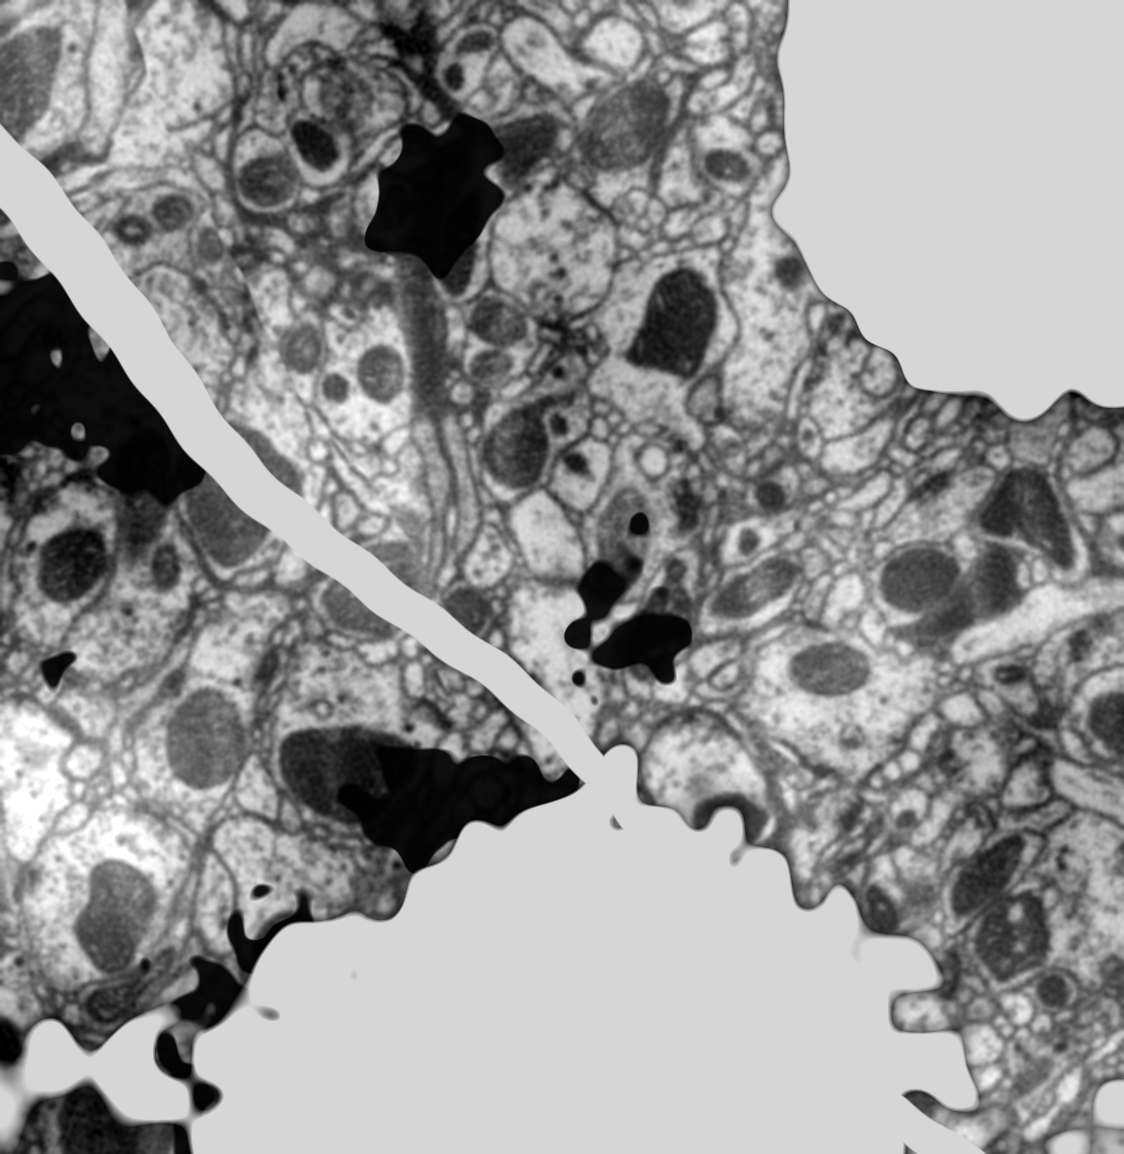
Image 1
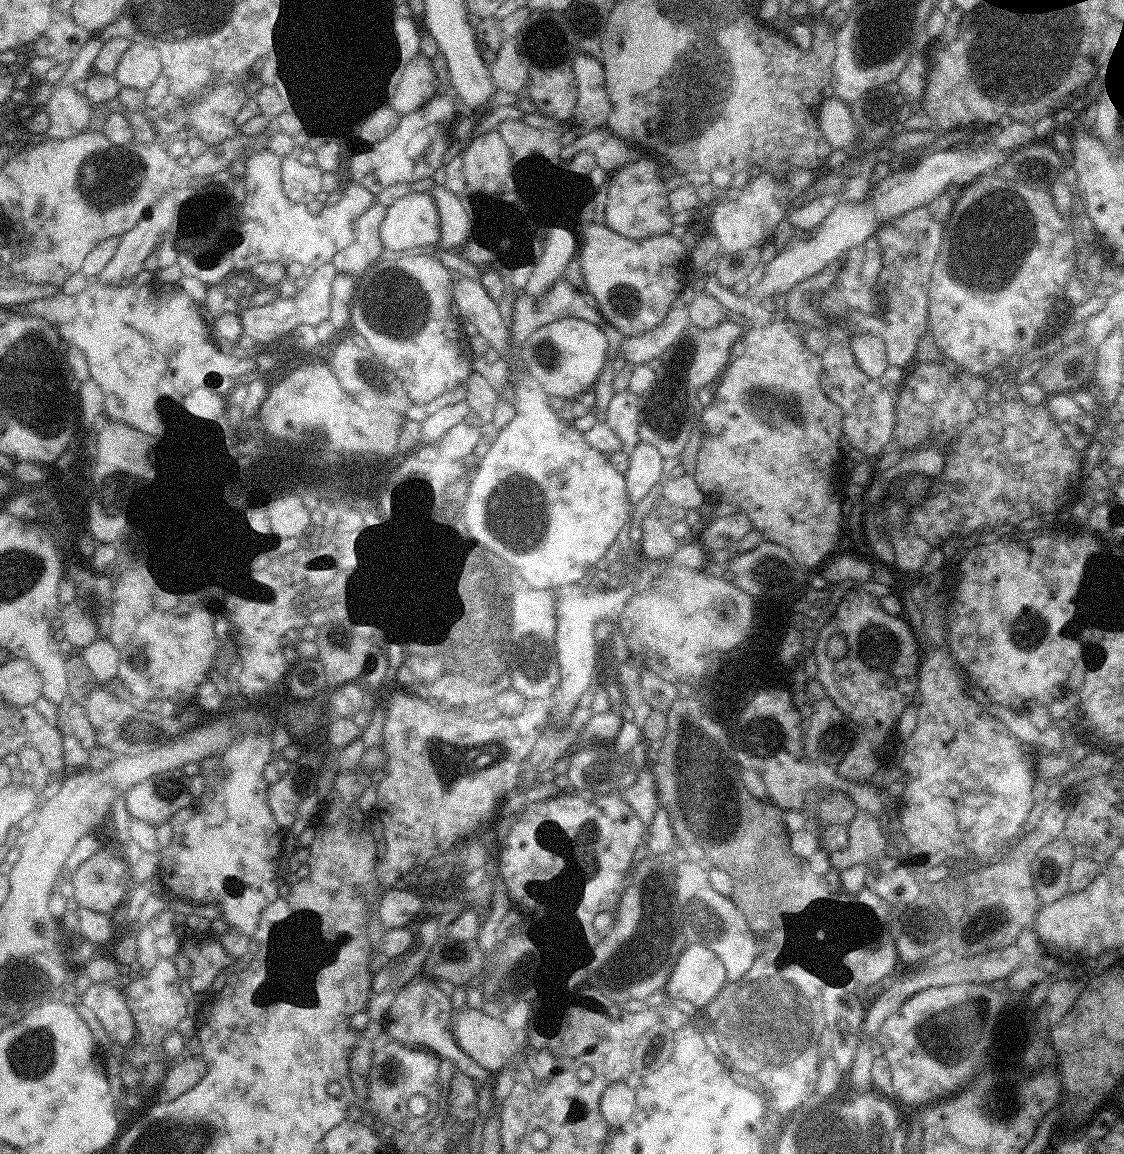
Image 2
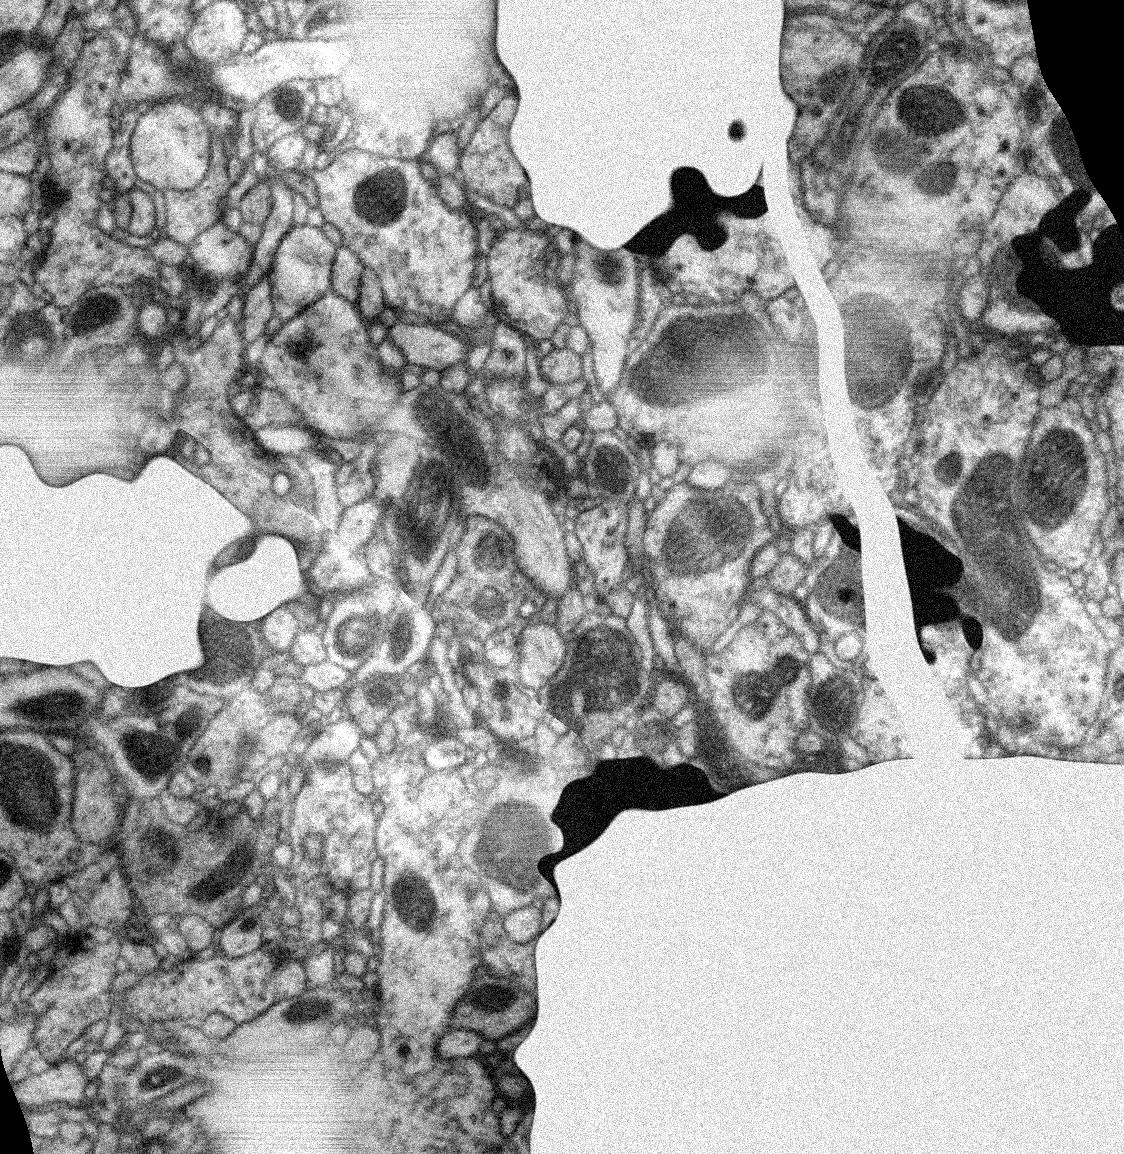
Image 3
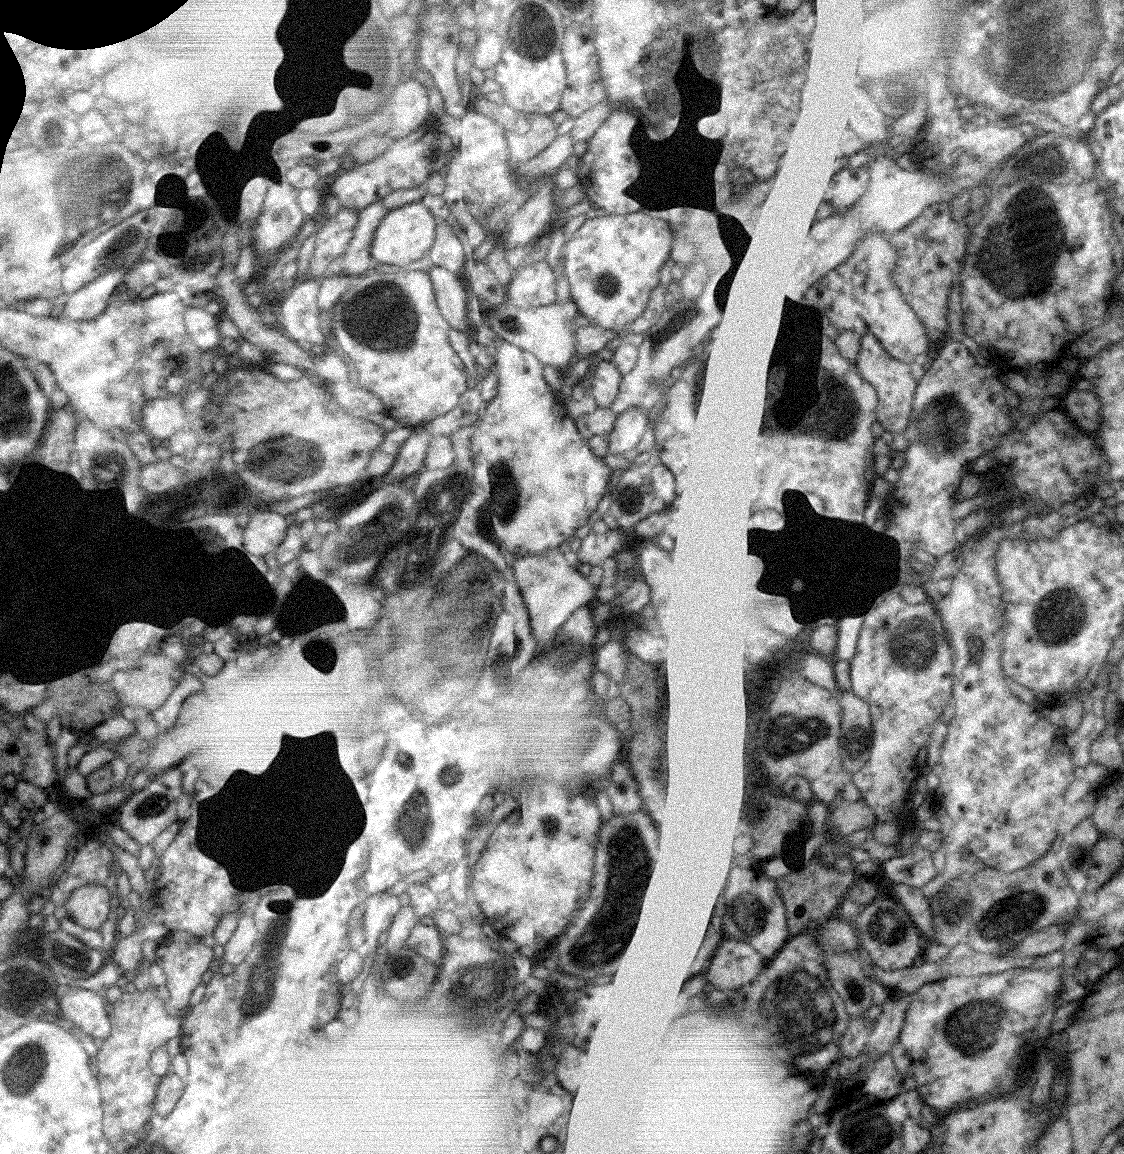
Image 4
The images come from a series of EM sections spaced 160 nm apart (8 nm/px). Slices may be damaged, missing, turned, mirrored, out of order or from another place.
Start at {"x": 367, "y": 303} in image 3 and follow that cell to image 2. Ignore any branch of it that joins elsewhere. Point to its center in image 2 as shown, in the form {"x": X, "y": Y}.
{"x": 457, "y": 228}

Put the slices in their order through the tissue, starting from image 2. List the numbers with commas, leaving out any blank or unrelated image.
2, 4, 1, 3

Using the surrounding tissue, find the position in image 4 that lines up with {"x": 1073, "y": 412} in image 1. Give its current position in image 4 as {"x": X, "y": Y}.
{"x": 47, "y": 721}

